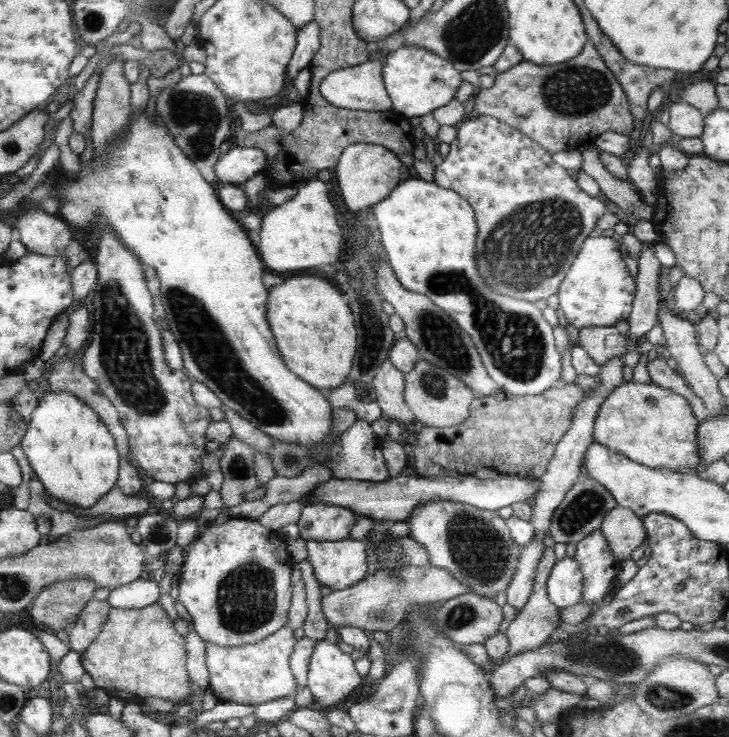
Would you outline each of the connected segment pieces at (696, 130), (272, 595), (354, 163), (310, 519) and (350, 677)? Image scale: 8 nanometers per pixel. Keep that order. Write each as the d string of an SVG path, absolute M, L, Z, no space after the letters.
M684 101L675 102L670 106L670 122L668 128L673 134L682 138L701 137L704 129L705 116Z
M231 517L220 525L209 524L203 530L204 534L196 538L192 547L187 552L184 564L180 568L179 590L177 599L182 606L186 607L188 615L193 619L194 631L202 638L205 644L216 644L216 646L244 646L261 642L264 638L282 629L288 623L288 610L292 598L293 589L291 588L291 572L294 563L290 559L285 541L279 536L278 531L262 526L255 519Z
M359 143L348 146L340 156L336 166L336 178L338 178L338 188L344 204L352 212L363 212L370 209L376 203L386 198L395 186L400 182L400 169L402 163L398 156L384 146Z
M316 502L303 506L297 525L307 541L340 541L349 538L356 520L349 508Z
M325 639L316 642L308 668L307 688L312 693L315 707L322 706L325 708L331 706L331 708L334 708L335 704L345 702L346 698L361 683L362 676L359 676L355 670L354 660L350 655L344 654L338 644L331 644Z

